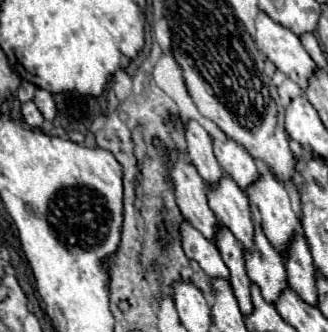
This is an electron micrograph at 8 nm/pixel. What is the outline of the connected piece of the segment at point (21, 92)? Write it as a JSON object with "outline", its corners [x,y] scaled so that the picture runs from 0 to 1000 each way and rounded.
{"outline":[[[70,241],[49,277],[49,292],[64,310],[101,301],[110,259]]]}

